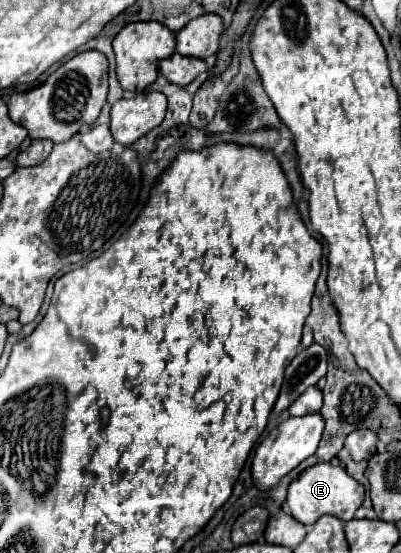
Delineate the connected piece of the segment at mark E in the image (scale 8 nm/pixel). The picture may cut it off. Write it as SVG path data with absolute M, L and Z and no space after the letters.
M316 463L308 467L298 479L294 479L288 487L288 497L286 503L290 507L292 517L304 525L312 525L318 521L322 515L334 515L342 521L354 519L354 511L362 505L364 501L364 487L354 481L344 467L332 467L330 463Z

